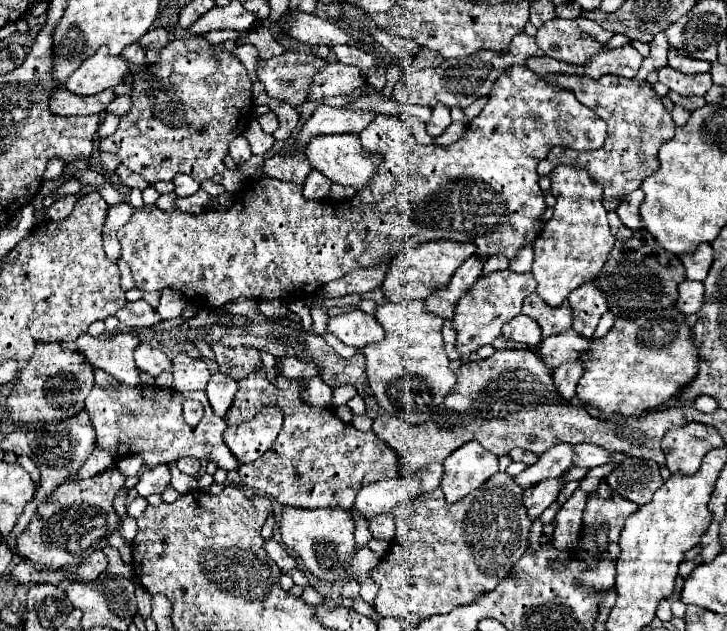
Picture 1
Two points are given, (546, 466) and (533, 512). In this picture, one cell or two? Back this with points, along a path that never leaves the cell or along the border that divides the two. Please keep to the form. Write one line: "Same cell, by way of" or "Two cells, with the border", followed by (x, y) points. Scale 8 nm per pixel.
Two cells, with the border (523, 489), (527, 488), (528, 486), (533, 486), (534, 484), (538, 484), (538, 482), (542, 482), (542, 480), (559, 479)

